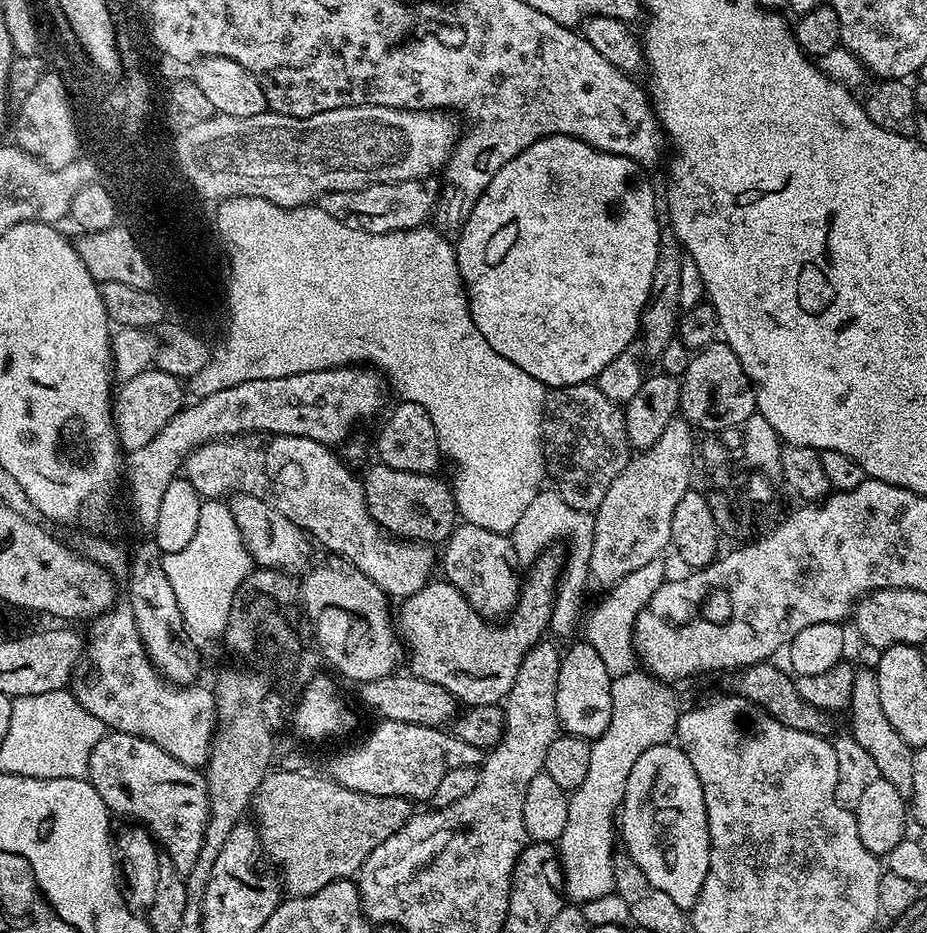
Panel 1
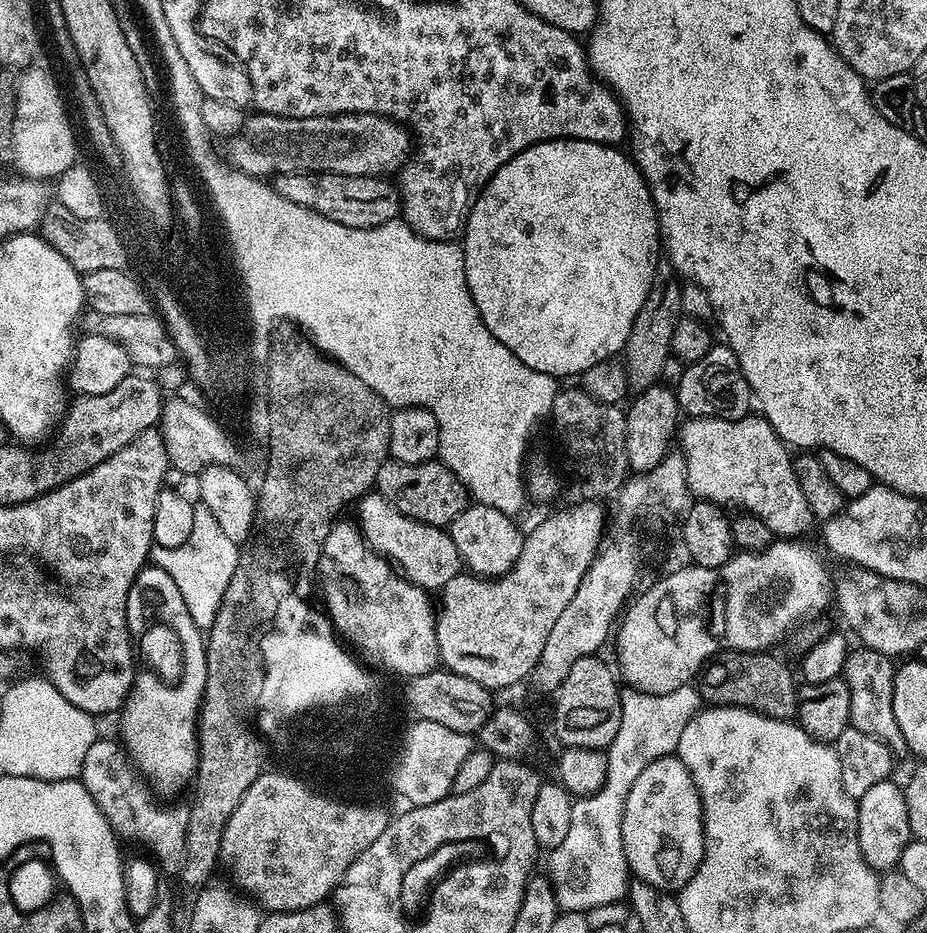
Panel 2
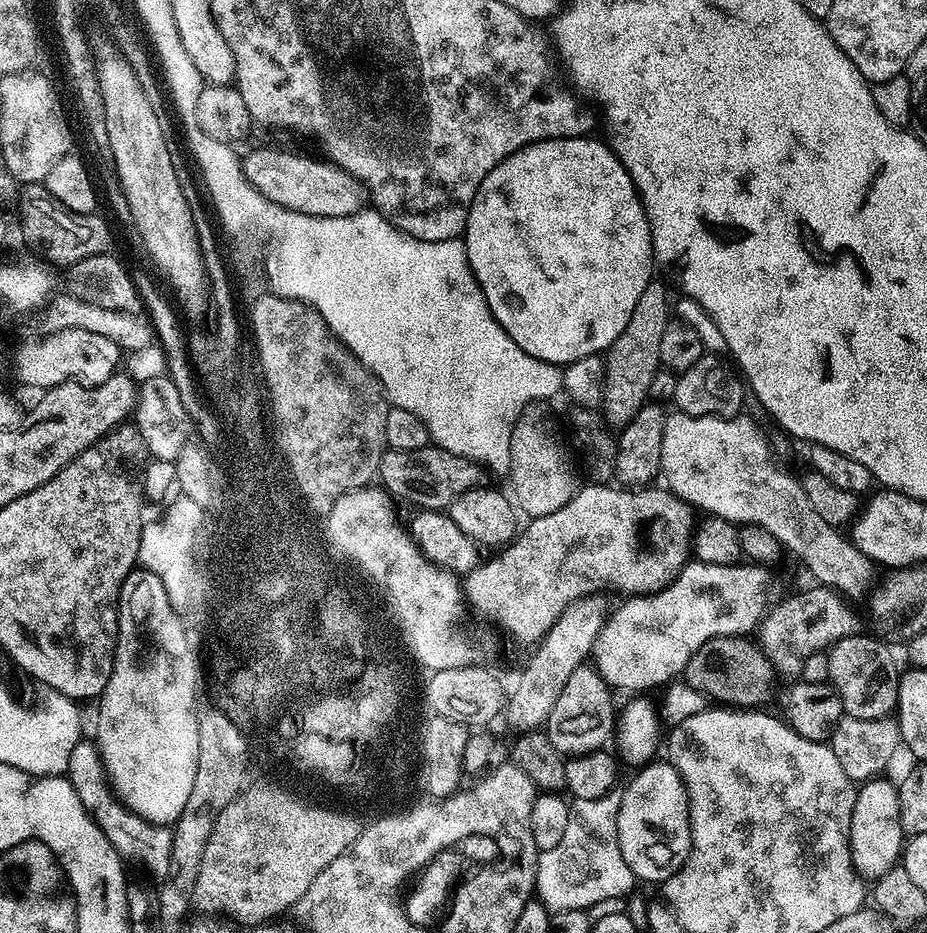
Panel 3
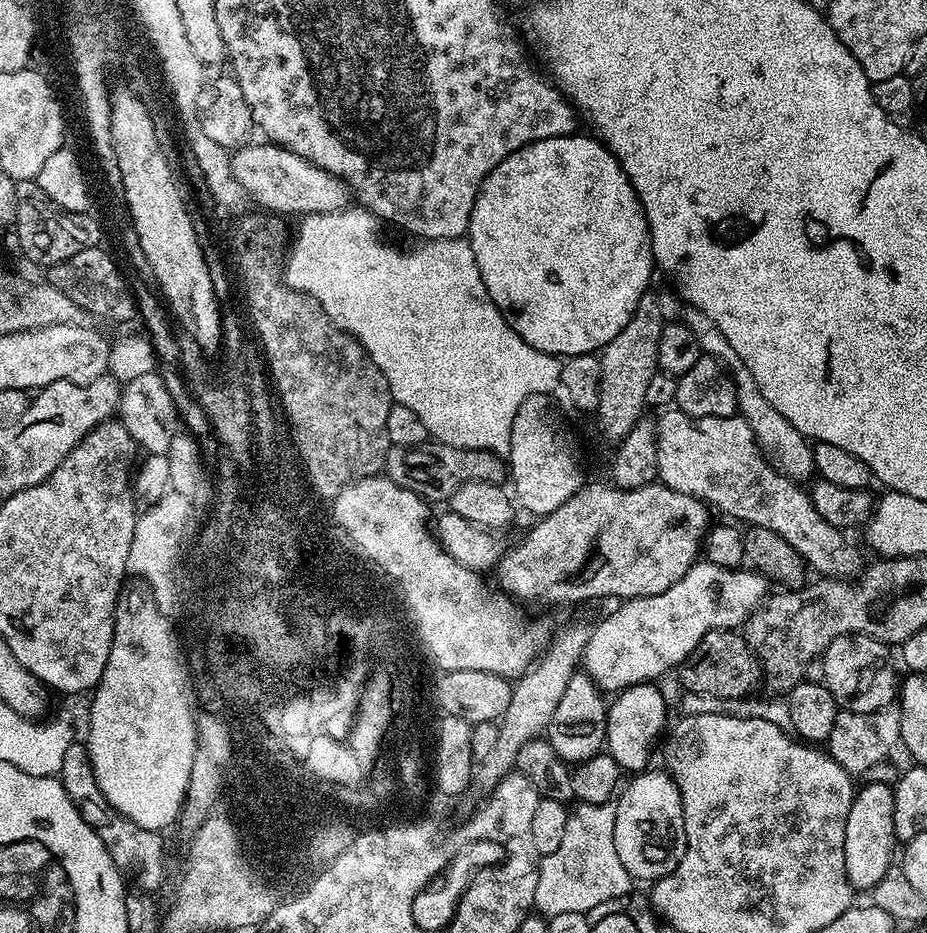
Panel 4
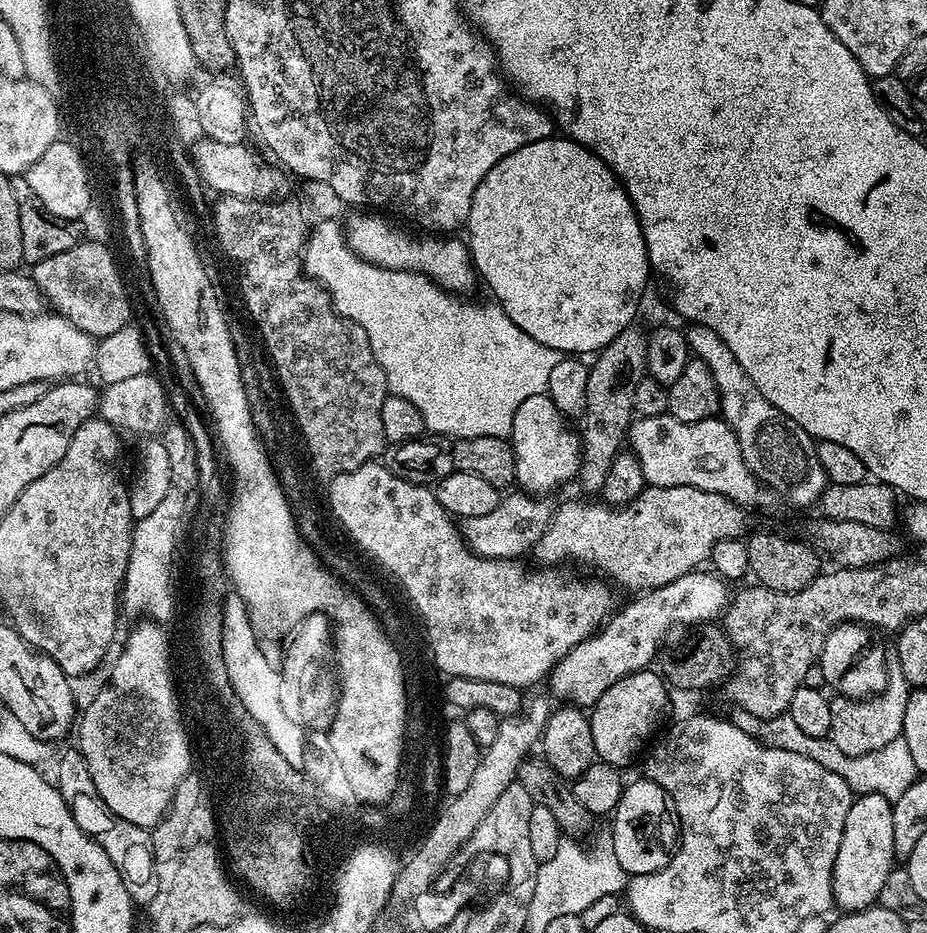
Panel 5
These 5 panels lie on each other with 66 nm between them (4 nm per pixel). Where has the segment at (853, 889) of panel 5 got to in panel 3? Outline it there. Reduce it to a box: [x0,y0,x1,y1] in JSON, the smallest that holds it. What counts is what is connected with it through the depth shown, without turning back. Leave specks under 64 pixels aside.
[850,778,906,882]

